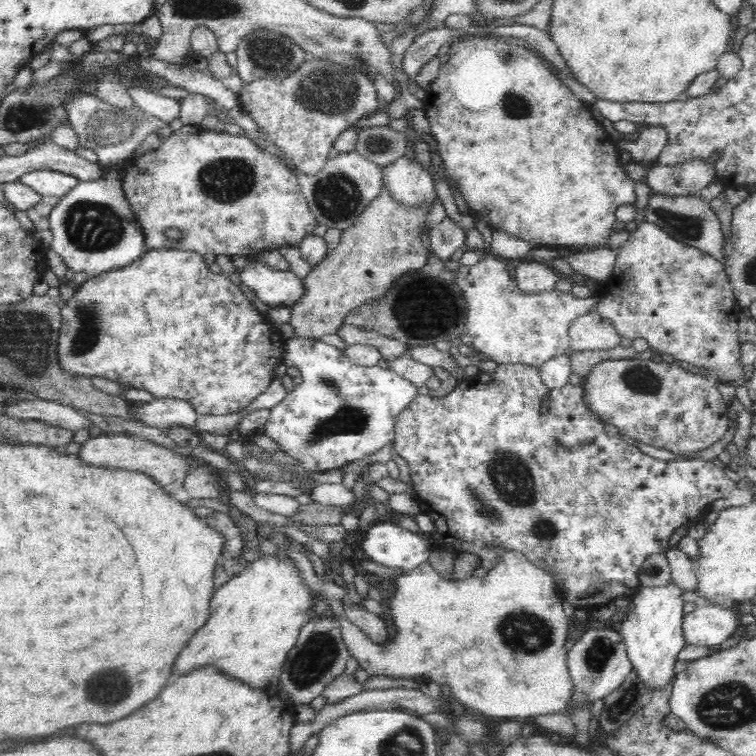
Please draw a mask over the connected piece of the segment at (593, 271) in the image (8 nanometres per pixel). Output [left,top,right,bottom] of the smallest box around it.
[565,246,618,282]

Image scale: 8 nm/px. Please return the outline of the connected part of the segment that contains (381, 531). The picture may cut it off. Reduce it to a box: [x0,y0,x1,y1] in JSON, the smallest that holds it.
[361,521,432,574]

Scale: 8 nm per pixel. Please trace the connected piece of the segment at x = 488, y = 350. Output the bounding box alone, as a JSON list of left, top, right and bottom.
[455,253,599,367]

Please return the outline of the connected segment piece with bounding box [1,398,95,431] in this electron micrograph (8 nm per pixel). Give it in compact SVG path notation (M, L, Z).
M40 398L7 405L1 413L10 418L42 421L73 431L80 430L80 428L95 431L91 419L82 416L75 408Z

